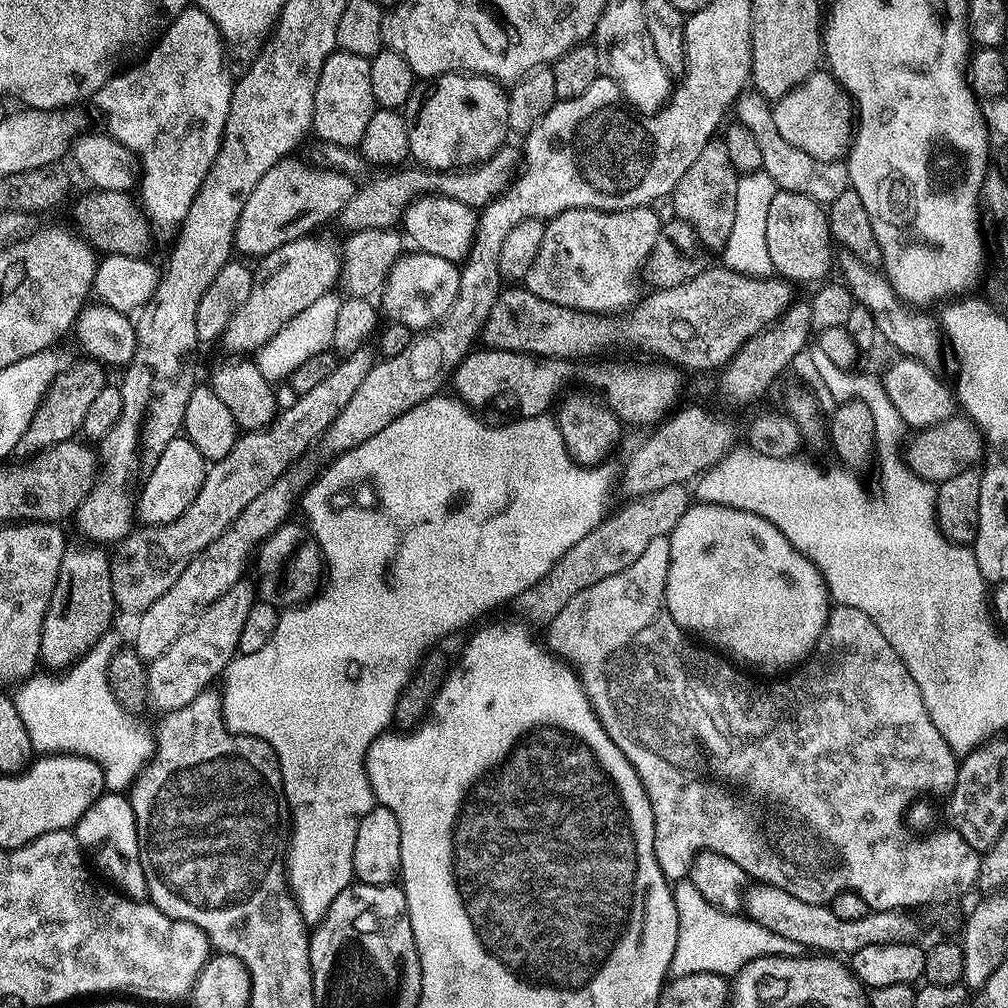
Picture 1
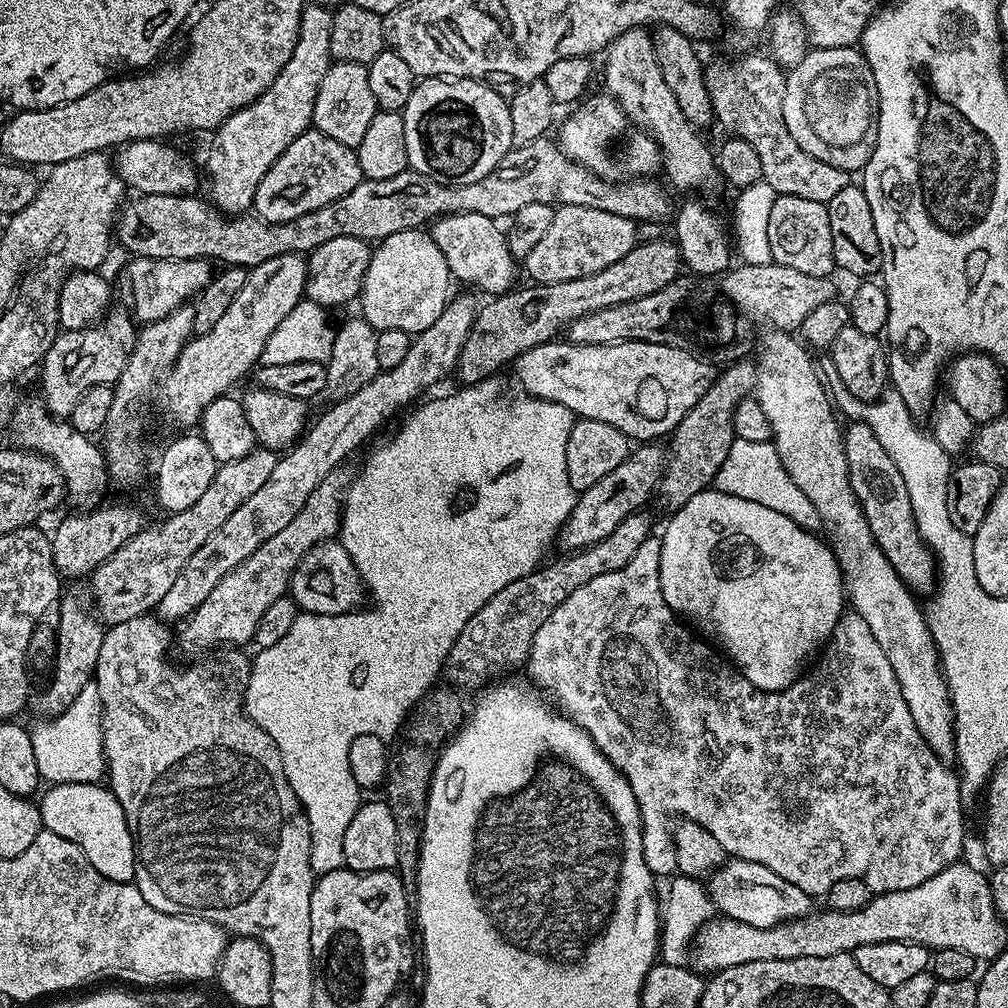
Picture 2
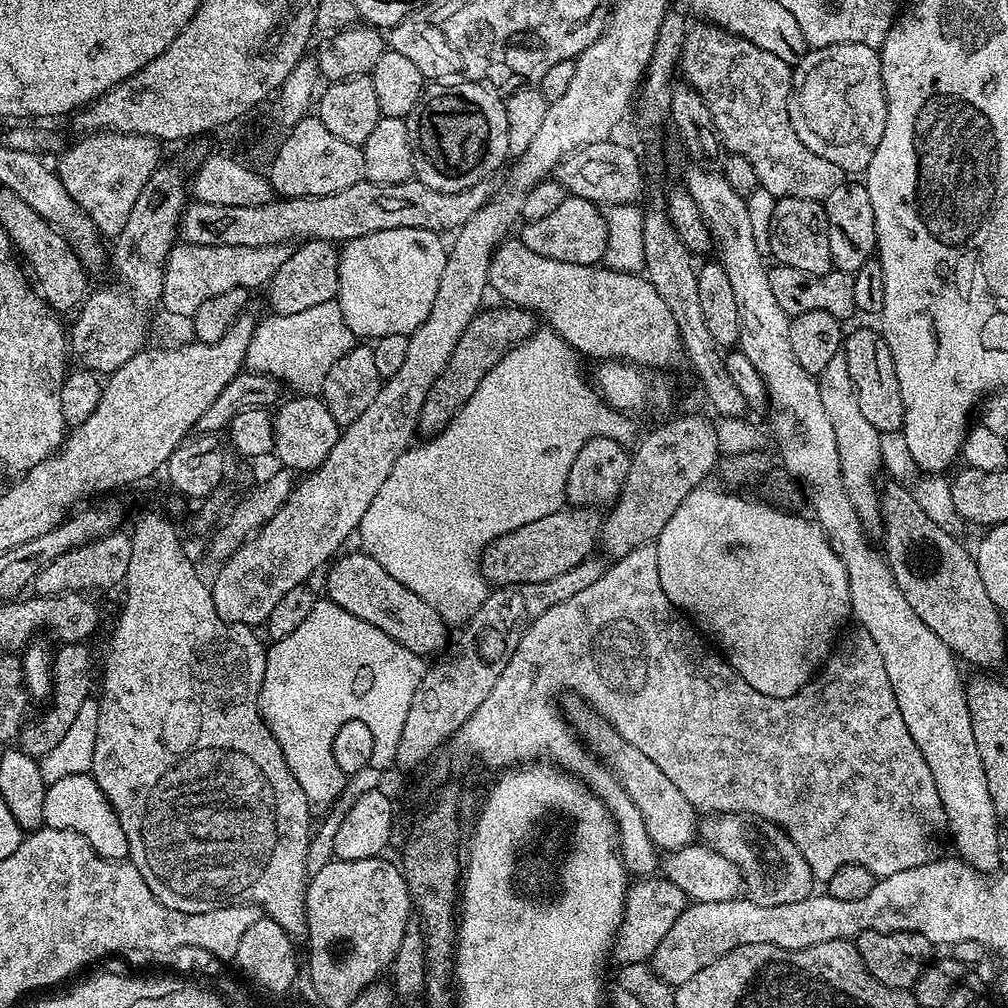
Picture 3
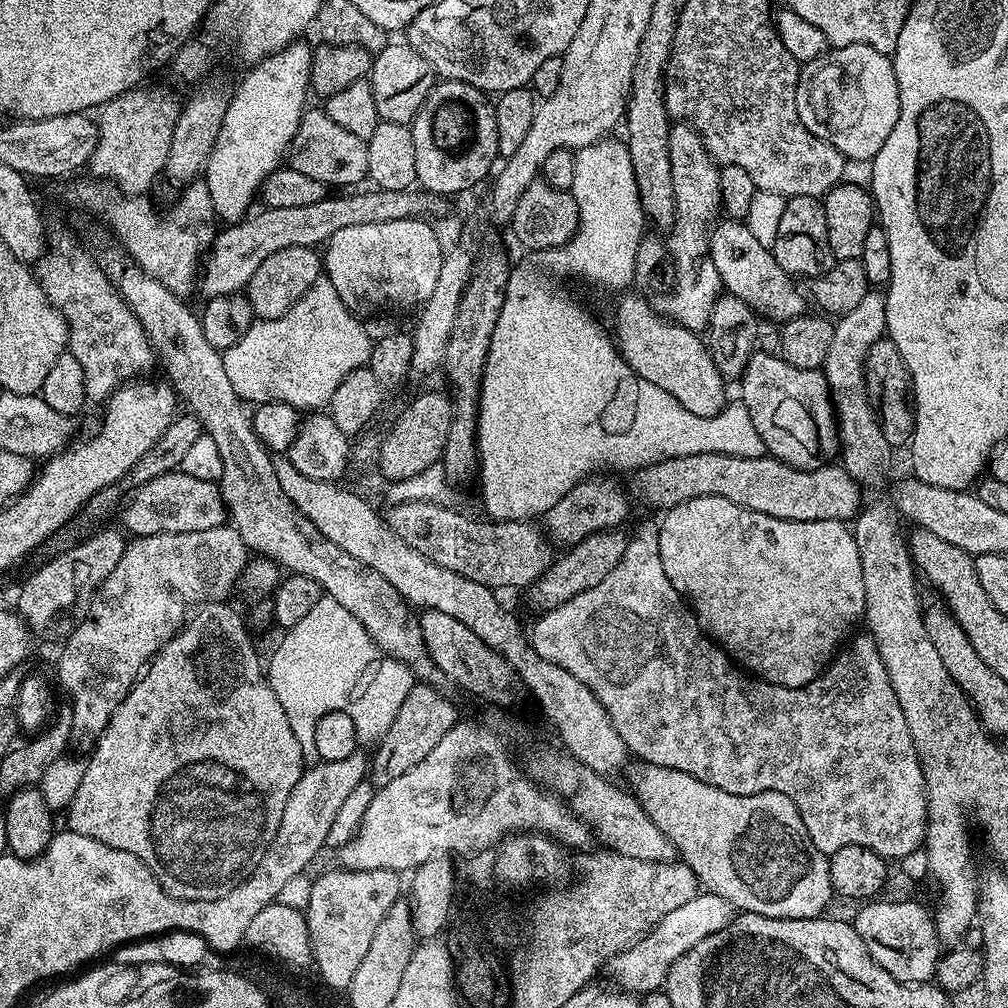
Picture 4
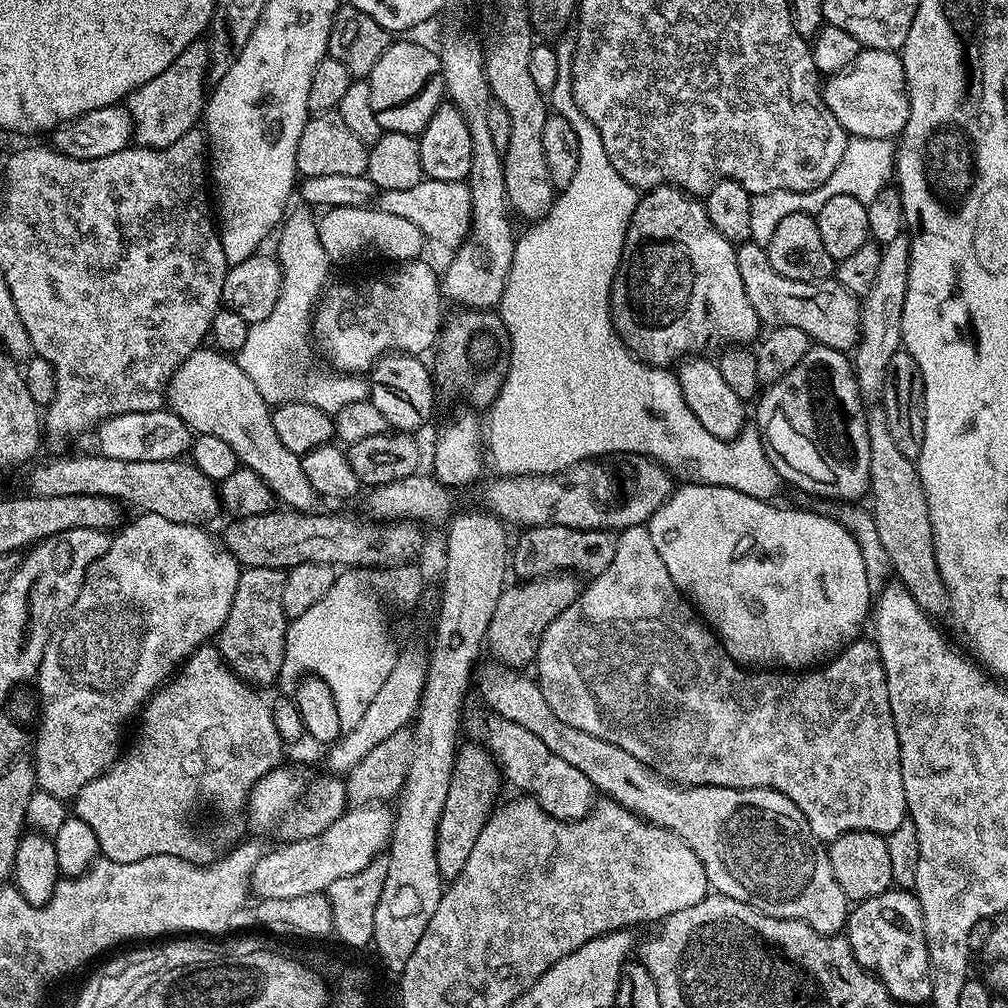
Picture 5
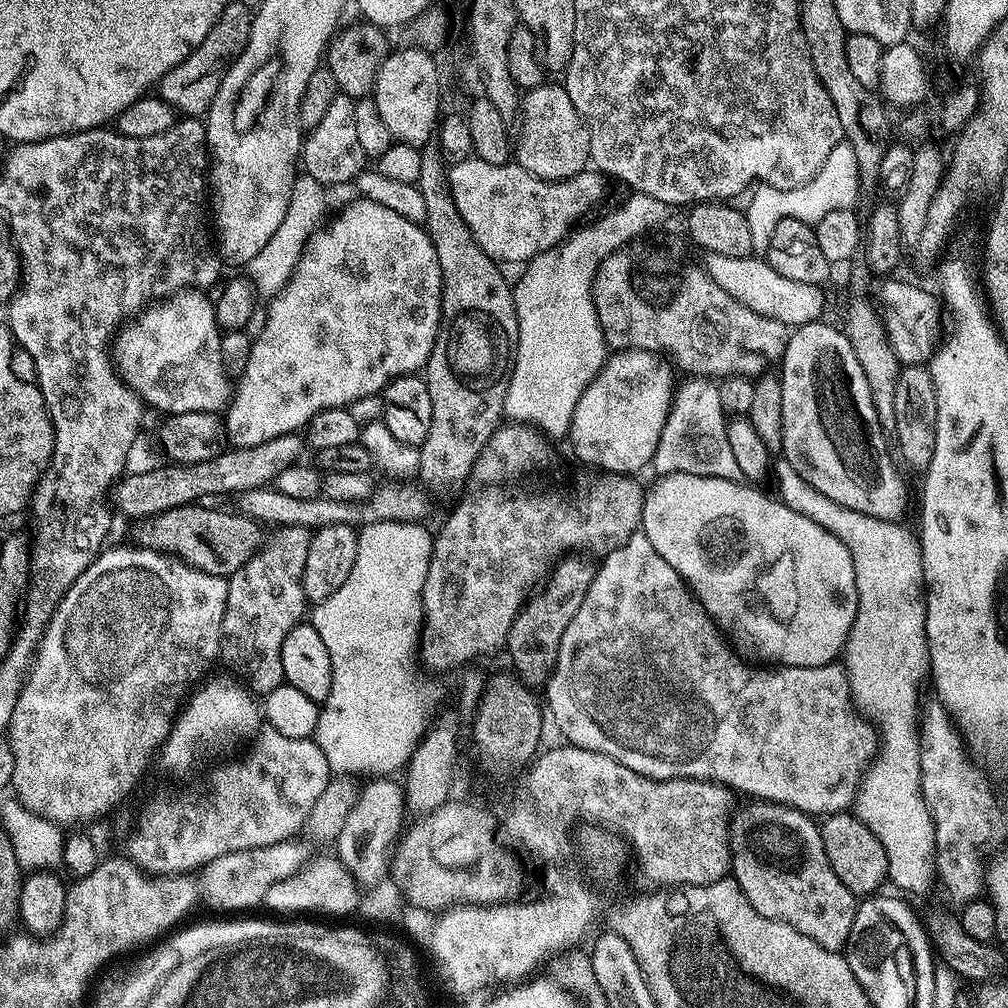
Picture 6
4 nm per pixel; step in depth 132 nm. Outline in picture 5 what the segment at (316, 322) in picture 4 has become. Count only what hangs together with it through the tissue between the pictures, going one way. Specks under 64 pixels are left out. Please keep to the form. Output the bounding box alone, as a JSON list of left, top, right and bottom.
[234,207,368,414]

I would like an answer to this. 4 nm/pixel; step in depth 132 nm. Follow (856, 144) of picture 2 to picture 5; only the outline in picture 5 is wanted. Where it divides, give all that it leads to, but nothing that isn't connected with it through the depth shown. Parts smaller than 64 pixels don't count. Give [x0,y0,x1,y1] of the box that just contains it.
[822,48,910,140]

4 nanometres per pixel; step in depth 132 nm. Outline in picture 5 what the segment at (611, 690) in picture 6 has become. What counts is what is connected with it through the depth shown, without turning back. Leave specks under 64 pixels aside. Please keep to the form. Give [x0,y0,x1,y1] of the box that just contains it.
[535,524,908,842]

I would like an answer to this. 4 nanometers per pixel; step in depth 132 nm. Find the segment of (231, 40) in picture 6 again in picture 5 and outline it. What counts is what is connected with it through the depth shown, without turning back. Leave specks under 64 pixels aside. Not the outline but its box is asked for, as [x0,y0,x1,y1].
[126,39,209,148]

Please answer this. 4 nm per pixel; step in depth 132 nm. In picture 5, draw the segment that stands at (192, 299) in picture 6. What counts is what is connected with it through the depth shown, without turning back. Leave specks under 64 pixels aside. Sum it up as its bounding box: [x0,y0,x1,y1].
[166,346,318,512]

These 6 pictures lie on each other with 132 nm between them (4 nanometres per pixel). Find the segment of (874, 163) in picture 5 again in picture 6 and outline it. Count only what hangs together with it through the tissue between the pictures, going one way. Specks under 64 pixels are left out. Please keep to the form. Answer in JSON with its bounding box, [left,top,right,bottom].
[743,142,862,253]

